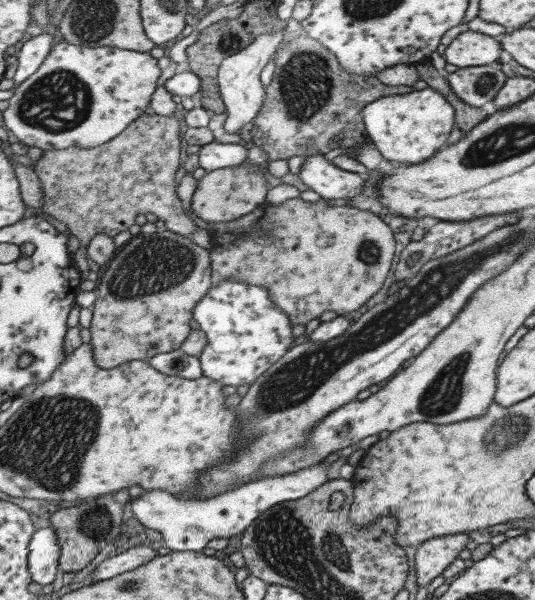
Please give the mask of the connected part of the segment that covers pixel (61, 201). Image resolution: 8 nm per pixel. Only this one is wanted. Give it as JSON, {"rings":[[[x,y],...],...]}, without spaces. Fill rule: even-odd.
{"rings":[[[141,113],[116,137],[95,148],[68,147],[43,151],[40,160],[32,163],[30,170],[37,175],[41,185],[41,211],[64,223],[69,235],[74,236],[78,245],[86,249],[90,239],[96,233],[113,238],[122,231],[128,231],[128,227],[133,224],[134,217],[146,213],[154,214],[157,219],[164,221],[167,231],[184,238],[191,238],[197,226],[188,218],[176,195],[174,175],[178,170],[178,161],[180,161],[178,121],[171,116],[156,113],[148,116]]]}

